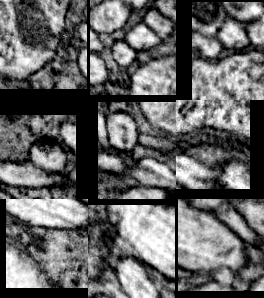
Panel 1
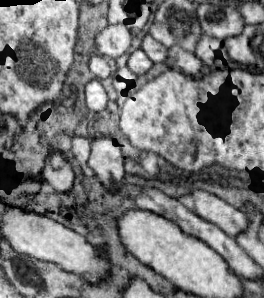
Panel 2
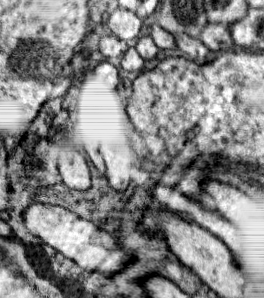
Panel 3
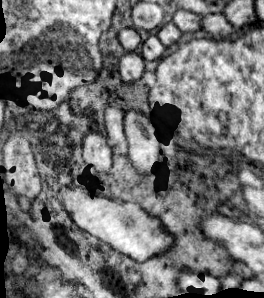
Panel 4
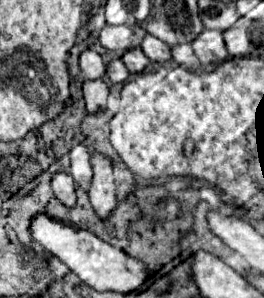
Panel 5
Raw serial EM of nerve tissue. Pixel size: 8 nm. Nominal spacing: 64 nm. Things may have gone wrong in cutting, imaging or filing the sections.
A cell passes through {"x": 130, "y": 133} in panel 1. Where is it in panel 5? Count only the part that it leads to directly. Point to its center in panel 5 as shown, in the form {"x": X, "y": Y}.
{"x": 103, "y": 201}

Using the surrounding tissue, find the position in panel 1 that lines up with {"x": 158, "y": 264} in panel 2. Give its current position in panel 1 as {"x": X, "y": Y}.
{"x": 157, "y": 259}

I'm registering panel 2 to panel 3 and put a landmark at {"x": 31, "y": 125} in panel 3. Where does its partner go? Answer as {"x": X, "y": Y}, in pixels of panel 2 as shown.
{"x": 24, "y": 144}

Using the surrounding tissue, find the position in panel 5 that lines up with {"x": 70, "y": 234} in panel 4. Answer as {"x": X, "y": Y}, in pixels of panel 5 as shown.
{"x": 25, "y": 254}

